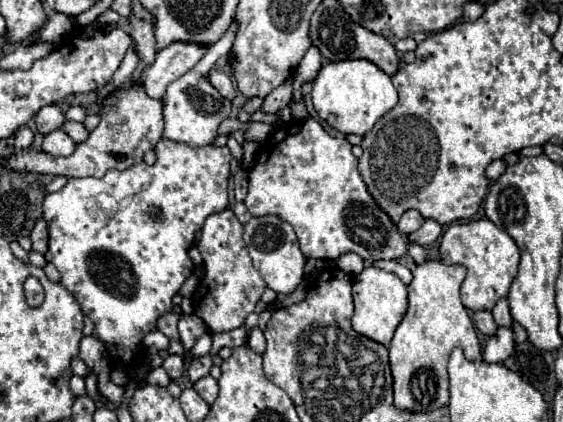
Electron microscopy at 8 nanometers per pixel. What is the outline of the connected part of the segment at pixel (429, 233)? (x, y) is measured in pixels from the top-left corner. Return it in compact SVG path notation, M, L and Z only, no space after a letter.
M428 219L428 221L424 221L424 225L422 225L418 231L414 231L408 239L410 239L410 241L416 241L416 243L420 243L420 245L430 245L440 233L442 233L442 225L440 225L438 221Z

